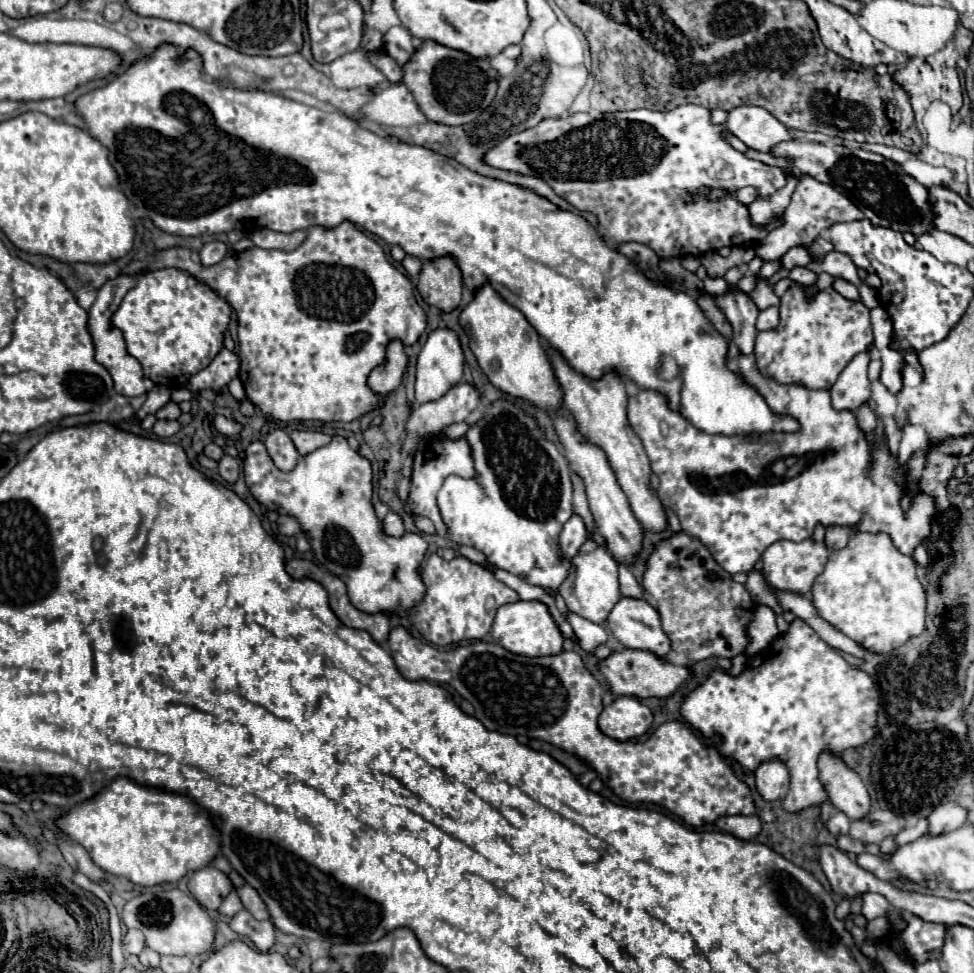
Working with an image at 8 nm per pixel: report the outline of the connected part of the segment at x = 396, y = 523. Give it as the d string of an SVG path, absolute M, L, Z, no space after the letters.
M388 511L386 519L384 519L384 531L386 531L388 535L394 535L394 537L398 537L398 535L404 533L404 523L402 523L402 519L400 519L398 513Z

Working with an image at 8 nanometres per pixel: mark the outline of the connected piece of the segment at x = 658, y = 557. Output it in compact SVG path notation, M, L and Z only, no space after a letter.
M686 531L672 533L668 539L654 543L646 559L644 591L658 609L664 633L670 637L672 649L690 661L736 657L746 653L750 643L748 627L756 609L754 597L746 585L732 579L710 555L710 551Z

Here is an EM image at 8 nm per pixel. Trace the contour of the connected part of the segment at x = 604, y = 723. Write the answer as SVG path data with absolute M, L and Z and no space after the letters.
M618 697L614 703L604 707L598 727L608 737L614 737L618 741L628 741L634 737L642 737L654 721L652 711L642 705L634 697Z

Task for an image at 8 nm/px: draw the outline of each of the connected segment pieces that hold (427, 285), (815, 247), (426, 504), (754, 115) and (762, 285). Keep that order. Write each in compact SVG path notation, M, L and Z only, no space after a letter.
M444 255L426 261L420 269L416 287L428 305L436 305L442 311L458 307L462 295L462 271L456 259Z
M820 237L820 239L816 239L816 243L812 243L812 247L806 247L806 251L810 253L812 261L824 261L824 255L828 255L828 251L836 251L836 249L832 247L830 241Z
M432 439L424 445L424 449L420 449L414 455L414 469L412 469L412 487L410 487L410 497L404 503L408 513L418 513L424 515L428 519L432 519L436 533L438 535L446 535L446 525L442 523L438 505L436 505L436 491L442 487L444 479L448 475L460 475L460 477L474 477L474 463L472 463L472 455L470 455L470 447L466 445L464 439L456 439L456 441L448 441L448 439Z
M740 105L728 111L724 127L748 147L766 153L772 149L772 145L792 139L792 133L776 117L754 105Z
M760 281L758 287L752 291L752 301L758 305L758 309L766 309L770 305L778 305L780 299L774 295L774 289L766 285L766 281Z

